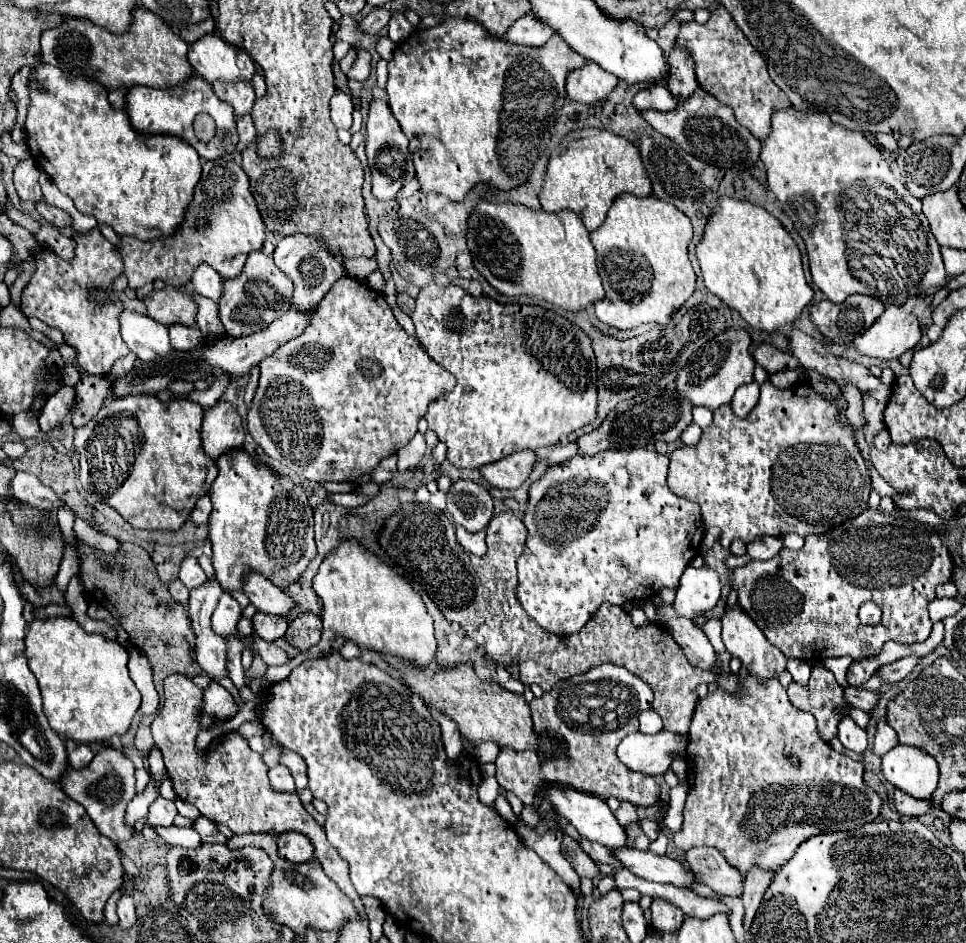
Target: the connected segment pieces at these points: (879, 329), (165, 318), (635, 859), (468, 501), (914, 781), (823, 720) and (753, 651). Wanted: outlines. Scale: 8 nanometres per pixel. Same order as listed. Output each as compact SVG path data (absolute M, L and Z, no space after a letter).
M888 306L884 314L852 346L858 354L878 360L896 360L920 342L920 324L912 312Z
M166 286L164 290L154 290L146 300L148 316L158 320L160 324L172 326L172 324L184 324L194 326L196 324L196 304L192 302L190 294L180 288Z
M616 848L612 856L632 874L650 882L668 882L674 886L690 886L694 882L694 876L678 860L668 856L654 856L652 852L634 848Z
M458 480L454 484L448 490L448 512L452 514L452 520L468 532L486 530L494 518L492 496L488 490L466 480Z
M898 744L882 756L882 772L898 790L928 800L938 784L938 764L924 750Z
M814 664L808 688L792 682L786 692L798 710L810 712L816 718L822 740L830 742L836 736L836 726L840 722L840 716L834 710L846 706L842 698L844 688L836 682L834 674L820 664Z
M740 606L736 608L726 608L726 616L722 618L722 642L726 646L726 652L732 658L738 658L742 662L742 666L746 666L750 676L756 676L758 680L766 682L772 678L778 678L782 672L786 672L786 658L784 654L768 642L768 638L762 634L762 630L754 624L754 620L742 612Z

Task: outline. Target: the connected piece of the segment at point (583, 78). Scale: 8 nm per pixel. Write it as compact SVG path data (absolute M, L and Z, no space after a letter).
M588 62L582 68L576 68L566 78L566 92L568 100L578 104L594 104L604 100L618 84L610 72L602 70L598 64Z

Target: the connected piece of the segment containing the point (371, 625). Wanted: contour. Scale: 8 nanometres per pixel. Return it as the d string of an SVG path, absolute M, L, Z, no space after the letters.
M346 540L326 556L318 574L314 576L314 592L322 600L322 640L304 654L298 654L290 664L268 666L265 677L271 684L286 679L291 670L304 660L328 656L336 636L342 636L346 642L352 642L362 650L408 660L418 668L428 668L436 660L438 642L434 636L432 618L426 612L422 598L390 566L380 562L374 554L364 552L358 542Z

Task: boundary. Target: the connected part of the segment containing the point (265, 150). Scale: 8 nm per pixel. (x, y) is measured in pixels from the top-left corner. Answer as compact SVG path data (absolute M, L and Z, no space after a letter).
M268 130L266 136L262 136L262 140L258 142L258 152L260 152L260 156L278 156L282 152L278 132Z

